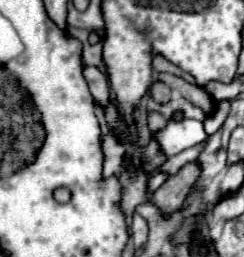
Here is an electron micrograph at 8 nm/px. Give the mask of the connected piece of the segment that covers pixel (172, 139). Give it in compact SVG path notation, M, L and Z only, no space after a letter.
M186 118L184 120L170 120L154 136L160 146L160 152L166 156L174 156L174 154L178 154L190 146L196 146L208 138L202 122L186 120Z

